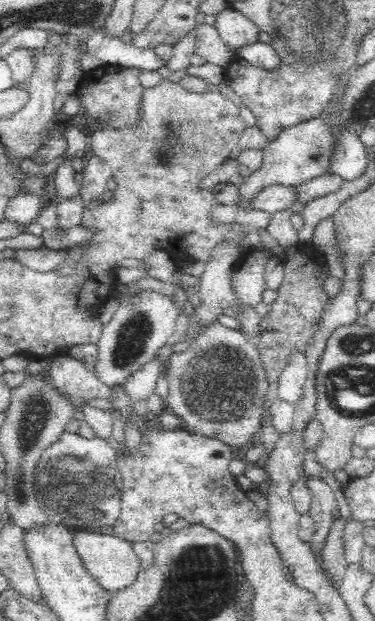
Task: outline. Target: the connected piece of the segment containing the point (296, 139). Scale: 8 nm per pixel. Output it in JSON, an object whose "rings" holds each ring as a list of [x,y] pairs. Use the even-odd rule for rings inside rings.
{"rings":[[[328,108],[317,120],[294,126],[292,129],[281,133],[278,138],[270,141],[263,150],[262,164],[253,170],[250,176],[244,177],[244,182],[240,184],[238,202],[235,206],[241,210],[250,210],[257,195],[268,186],[282,184],[300,187],[304,182],[328,173],[334,140],[328,132],[326,120],[328,120]]]}

